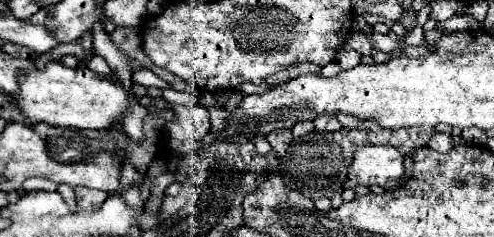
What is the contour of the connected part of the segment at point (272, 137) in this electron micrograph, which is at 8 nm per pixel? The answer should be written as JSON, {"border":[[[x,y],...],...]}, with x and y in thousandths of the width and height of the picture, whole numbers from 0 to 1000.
{"border":[[[557,549],[557,565],[540,565],[540,591],[545,591],[549,624],[557,633],[557,650],[573,658],[581,608],[593,591],[593,565],[589,565],[589,549]]]}

